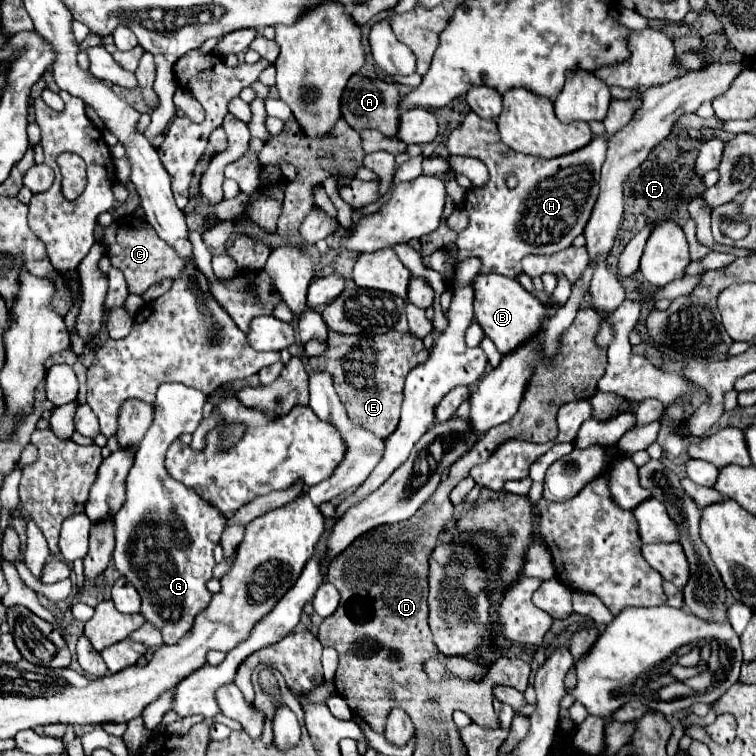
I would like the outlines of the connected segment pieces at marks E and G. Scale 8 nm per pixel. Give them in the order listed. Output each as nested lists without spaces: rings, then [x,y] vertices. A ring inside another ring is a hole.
[[[329,331],[327,343],[329,349],[321,357],[309,359],[309,367],[325,369],[333,375],[337,395],[347,409],[347,417],[355,425],[361,425],[363,429],[371,431],[381,439],[389,437],[399,423],[403,383],[407,373],[429,357],[423,339],[419,339],[409,331],[407,333],[389,331],[383,335],[365,335],[365,333],[343,335]],[[347,379],[371,379],[373,387],[355,387]]]
[[[163,383],[157,389],[155,419],[145,433],[135,465],[127,477],[127,501],[115,513],[115,567],[137,587],[141,595],[141,615],[163,635],[163,641],[177,643],[193,619],[211,601],[211,593],[205,587],[215,567],[213,549],[219,545],[225,517],[207,501],[203,501],[193,489],[171,479],[165,471],[165,451],[181,435],[193,433],[203,419],[203,405],[207,395],[185,387],[181,383]]]

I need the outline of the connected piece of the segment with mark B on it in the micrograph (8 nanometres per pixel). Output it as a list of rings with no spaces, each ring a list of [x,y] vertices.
[[[479,273],[473,279],[473,289],[475,289],[475,319],[485,331],[485,335],[495,343],[501,355],[519,347],[525,341],[525,337],[533,337],[533,333],[541,329],[541,323],[547,317],[545,305],[533,293],[523,289],[517,279],[497,273],[487,275]]]

